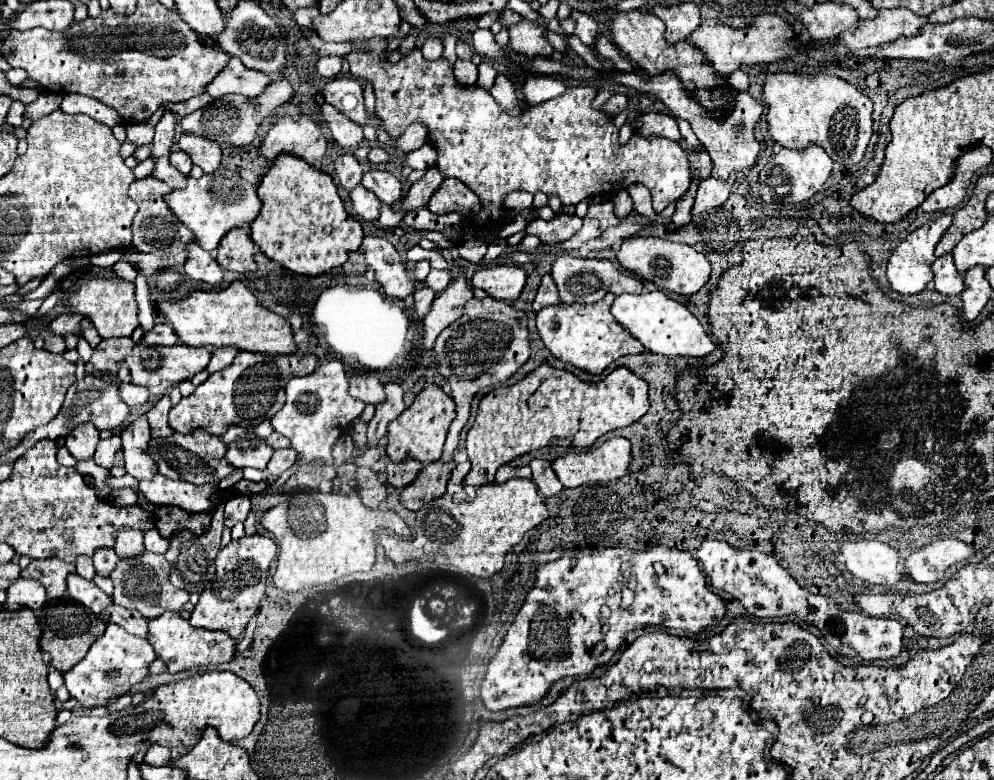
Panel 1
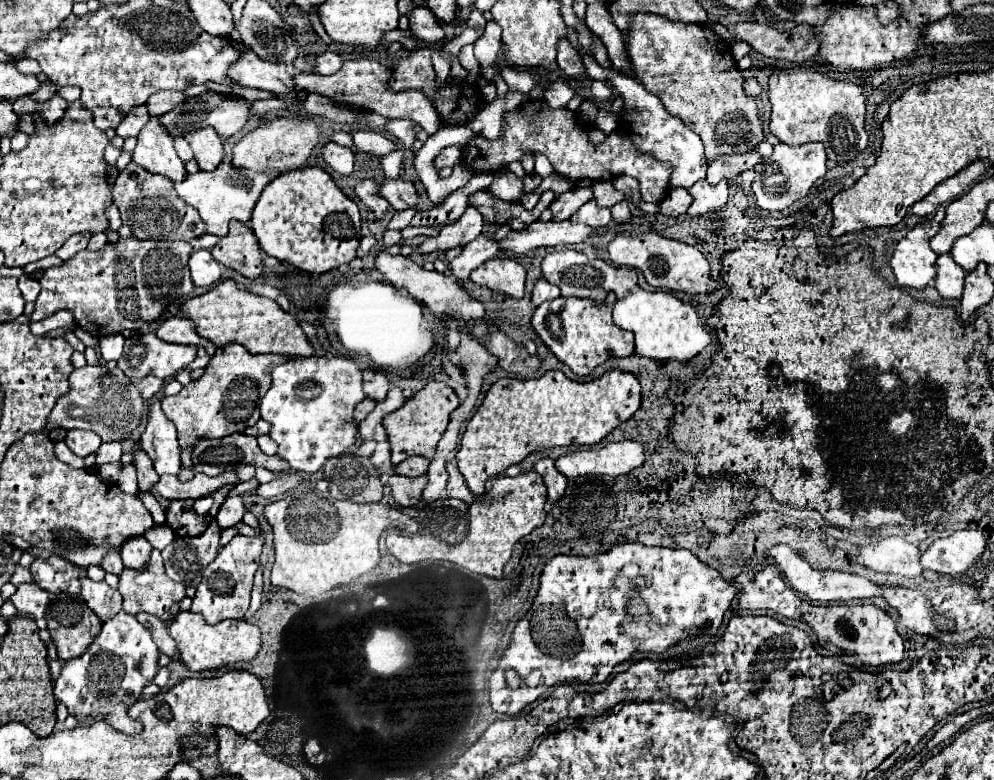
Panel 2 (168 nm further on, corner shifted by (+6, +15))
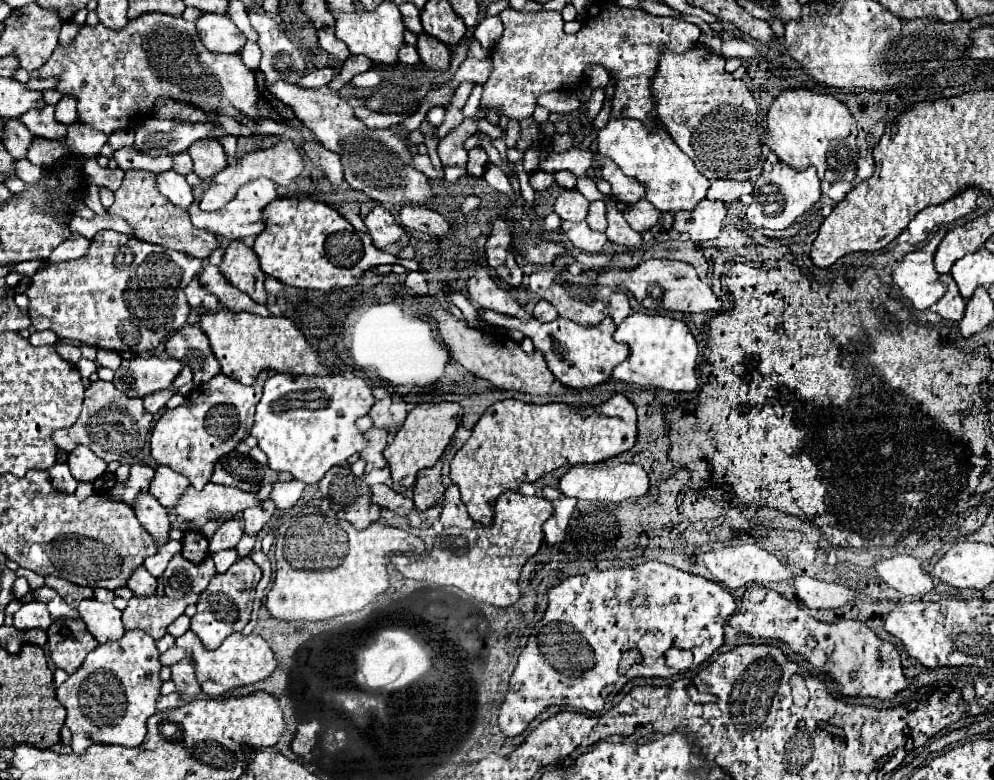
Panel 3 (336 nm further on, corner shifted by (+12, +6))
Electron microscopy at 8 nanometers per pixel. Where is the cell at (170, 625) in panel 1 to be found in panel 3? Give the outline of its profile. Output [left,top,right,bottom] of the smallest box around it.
[175,631,277,699]

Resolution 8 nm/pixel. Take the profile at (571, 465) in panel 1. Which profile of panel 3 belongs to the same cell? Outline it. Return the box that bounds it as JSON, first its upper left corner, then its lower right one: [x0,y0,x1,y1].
[559,463,649,503]

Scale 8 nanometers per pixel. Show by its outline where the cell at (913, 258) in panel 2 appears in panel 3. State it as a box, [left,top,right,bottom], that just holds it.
[893,227,947,311]

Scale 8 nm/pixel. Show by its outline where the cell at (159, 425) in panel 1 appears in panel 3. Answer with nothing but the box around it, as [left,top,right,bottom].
[149,467,189,509]

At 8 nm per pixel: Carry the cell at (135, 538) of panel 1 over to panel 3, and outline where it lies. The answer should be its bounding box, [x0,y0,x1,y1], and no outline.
[127,567,157,597]

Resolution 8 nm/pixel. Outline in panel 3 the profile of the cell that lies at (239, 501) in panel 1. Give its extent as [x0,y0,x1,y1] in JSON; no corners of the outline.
[209,519,243,553]

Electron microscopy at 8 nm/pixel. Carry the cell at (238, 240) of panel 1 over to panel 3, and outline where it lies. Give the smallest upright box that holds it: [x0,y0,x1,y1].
[221,241,267,305]

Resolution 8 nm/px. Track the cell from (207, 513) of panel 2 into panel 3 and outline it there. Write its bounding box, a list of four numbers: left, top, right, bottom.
[183,531,209,563]

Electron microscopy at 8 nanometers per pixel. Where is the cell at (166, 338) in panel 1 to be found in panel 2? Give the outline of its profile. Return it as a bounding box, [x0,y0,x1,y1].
[155,316,215,356]

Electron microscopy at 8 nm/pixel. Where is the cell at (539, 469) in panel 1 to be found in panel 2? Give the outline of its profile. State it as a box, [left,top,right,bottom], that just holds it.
[535,458,567,502]

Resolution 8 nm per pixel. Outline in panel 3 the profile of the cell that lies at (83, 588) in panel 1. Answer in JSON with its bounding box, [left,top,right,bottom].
[79,599,125,641]

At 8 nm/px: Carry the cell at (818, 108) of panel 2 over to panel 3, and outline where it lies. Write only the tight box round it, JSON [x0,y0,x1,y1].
[767,89,857,183]

